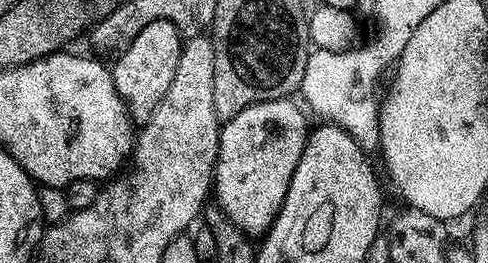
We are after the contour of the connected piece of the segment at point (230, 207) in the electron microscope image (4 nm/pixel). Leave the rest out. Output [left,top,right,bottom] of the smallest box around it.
[212,99,308,238]

